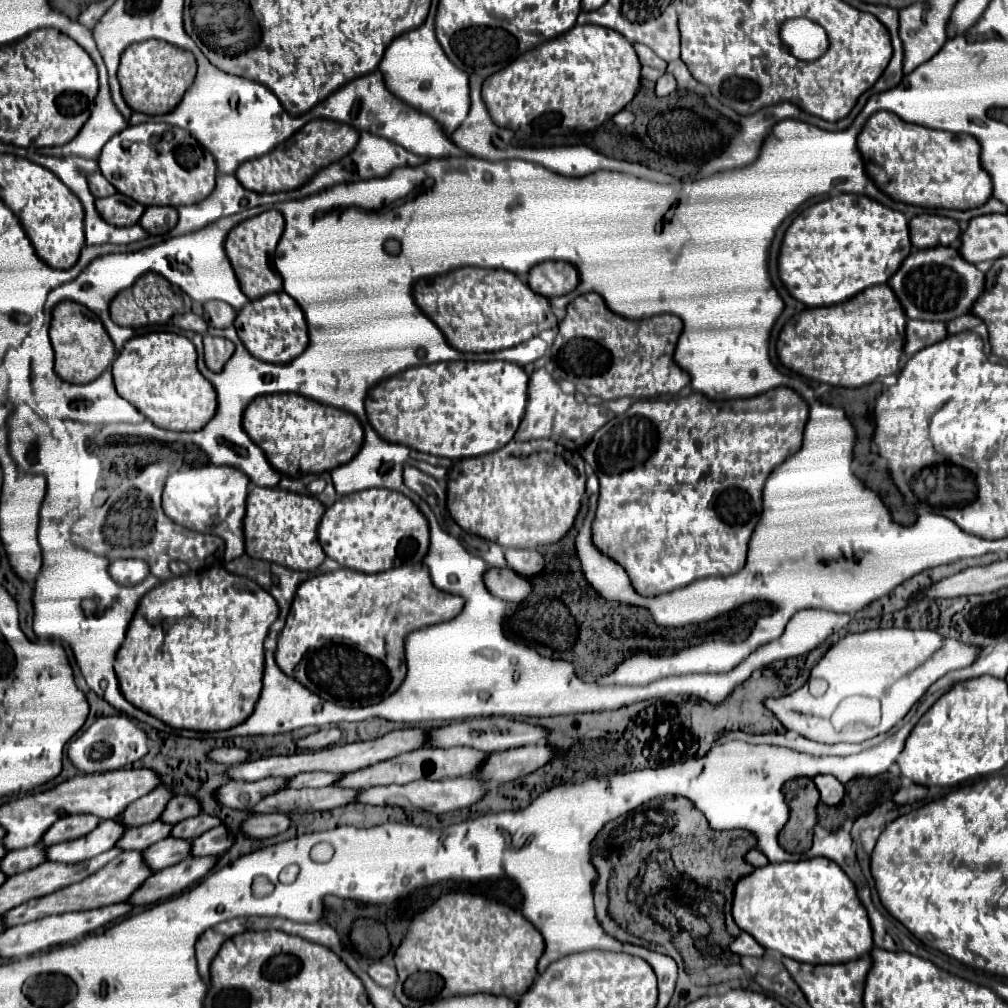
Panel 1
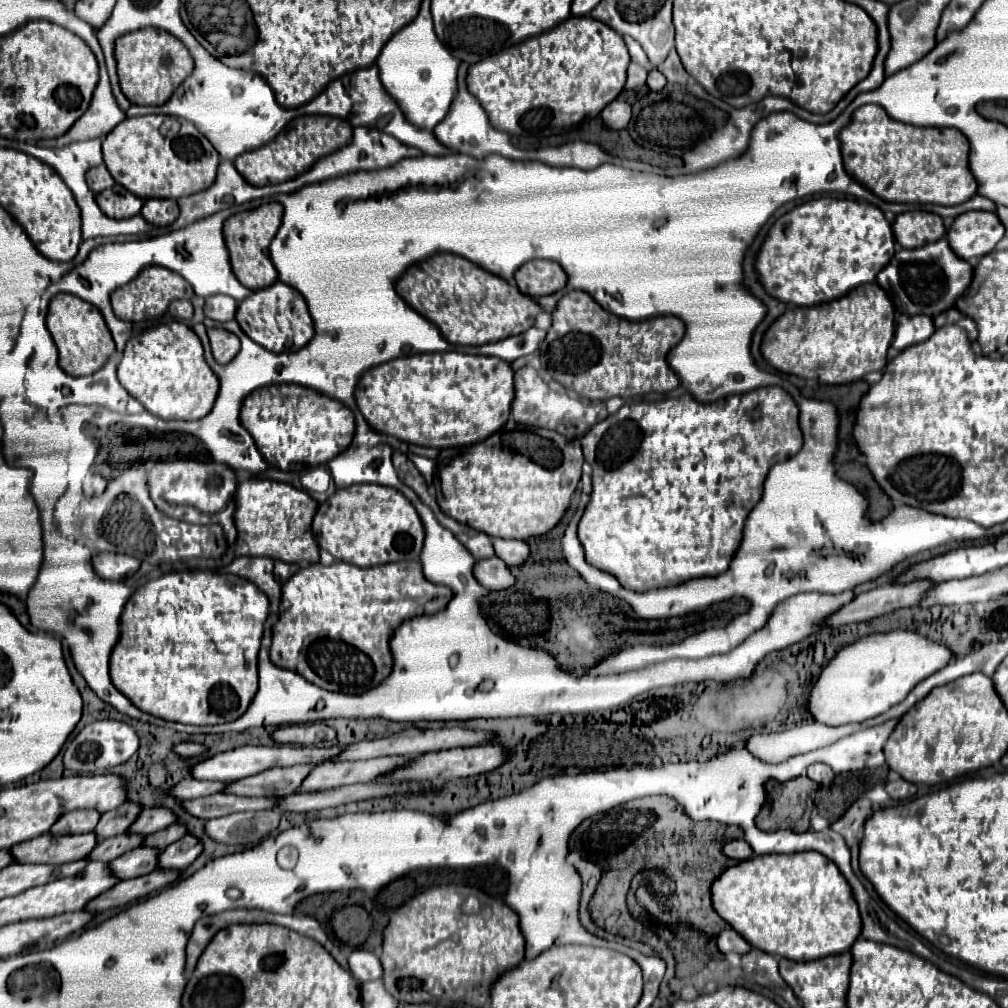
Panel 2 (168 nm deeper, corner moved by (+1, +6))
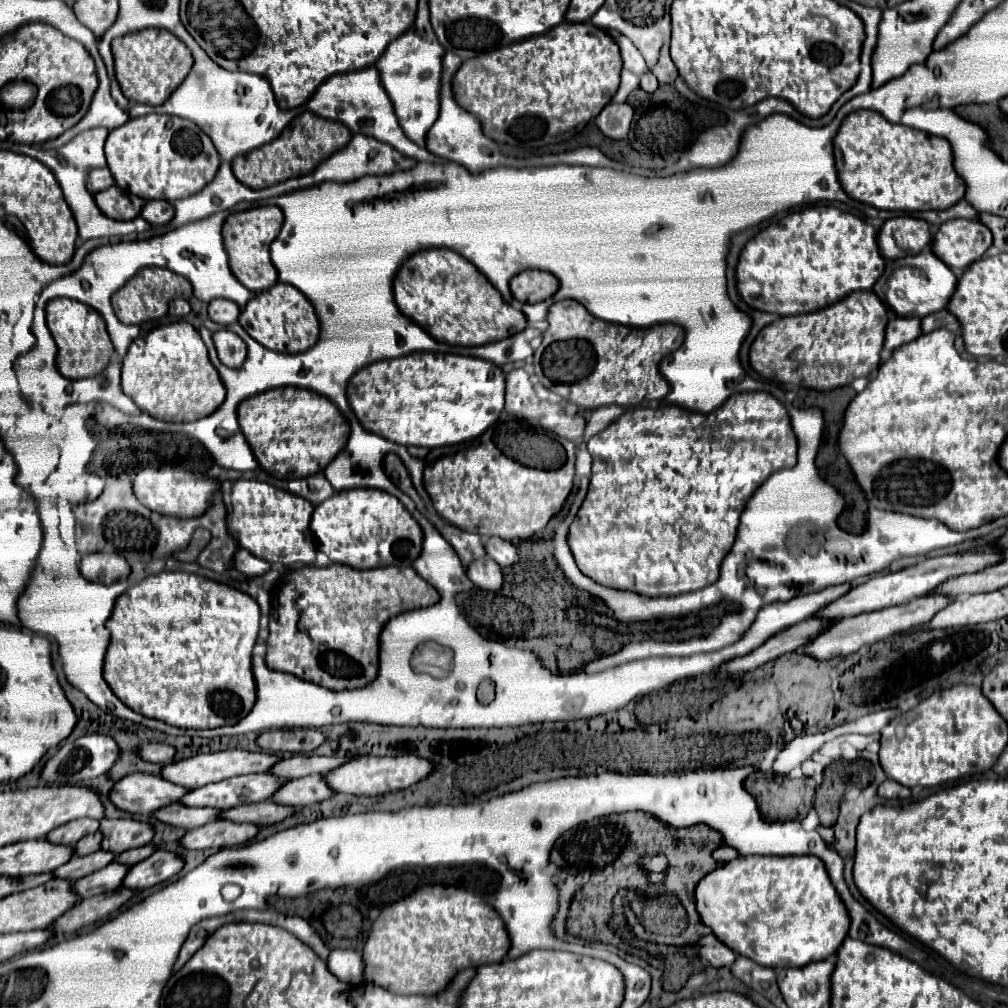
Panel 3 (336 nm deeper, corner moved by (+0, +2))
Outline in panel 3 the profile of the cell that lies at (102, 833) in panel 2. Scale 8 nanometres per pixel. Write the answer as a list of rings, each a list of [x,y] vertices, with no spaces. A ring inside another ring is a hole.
[[[92,833],[88,837],[82,837],[76,845],[76,855],[88,855],[88,853],[94,853],[102,847],[102,833]]]

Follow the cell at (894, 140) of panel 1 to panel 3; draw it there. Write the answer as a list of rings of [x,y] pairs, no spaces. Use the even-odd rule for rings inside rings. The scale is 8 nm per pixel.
[[[852,111],[838,129],[834,137],[834,159],[838,169],[838,179],[844,191],[862,203],[876,209],[888,211],[926,211],[926,209],[948,209],[964,199],[966,185],[964,179],[954,169],[952,147],[944,137],[936,137],[906,125],[894,125],[886,121],[876,111]]]

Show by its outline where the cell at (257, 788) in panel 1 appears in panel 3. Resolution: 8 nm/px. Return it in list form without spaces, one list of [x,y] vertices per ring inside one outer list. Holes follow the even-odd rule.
[[[132,773],[114,785],[114,789],[110,791],[110,799],[122,811],[150,815],[170,803],[180,801],[186,793],[190,793],[190,789],[168,783],[158,775]]]

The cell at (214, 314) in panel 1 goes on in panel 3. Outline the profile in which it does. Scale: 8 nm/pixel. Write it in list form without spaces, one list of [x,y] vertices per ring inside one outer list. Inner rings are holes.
[[[214,299],[208,305],[208,317],[214,323],[230,325],[230,323],[236,323],[238,321],[238,315],[240,315],[240,307],[236,303],[228,301],[228,299]]]

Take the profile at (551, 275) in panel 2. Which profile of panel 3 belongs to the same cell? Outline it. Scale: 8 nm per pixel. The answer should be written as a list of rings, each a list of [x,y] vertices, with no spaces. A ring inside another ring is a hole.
[[[526,269],[510,281],[510,289],[520,303],[538,303],[558,291],[558,279],[540,269]]]

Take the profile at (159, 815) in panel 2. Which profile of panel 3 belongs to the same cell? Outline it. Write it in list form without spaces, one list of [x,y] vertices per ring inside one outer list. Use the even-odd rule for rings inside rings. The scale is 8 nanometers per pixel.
[[[104,819],[100,821],[100,831],[104,833],[102,849],[122,853],[126,849],[148,845],[154,837],[154,829],[150,823],[136,819]]]

